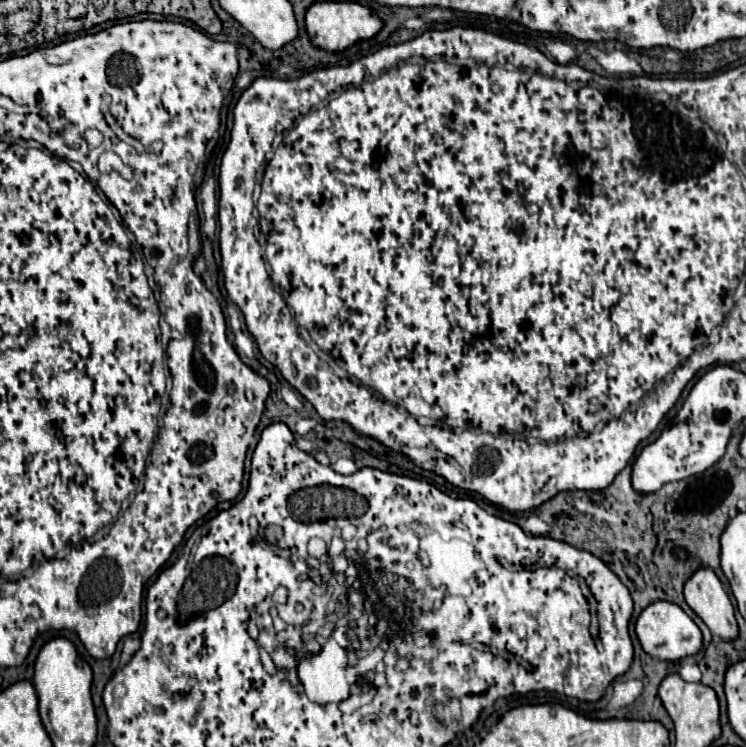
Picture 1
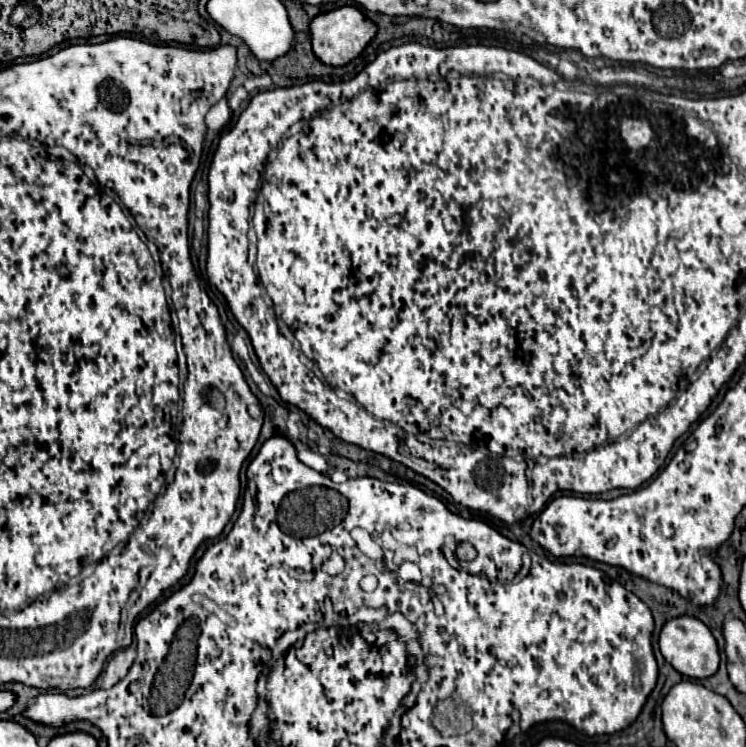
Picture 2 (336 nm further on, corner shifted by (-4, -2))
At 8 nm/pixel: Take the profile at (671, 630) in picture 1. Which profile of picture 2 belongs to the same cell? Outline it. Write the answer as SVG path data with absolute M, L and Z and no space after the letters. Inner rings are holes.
M680 616L680 618L672 618L668 620L658 636L658 646L660 652L664 656L666 662L670 662L680 674L688 676L688 678L708 678L718 670L720 664L720 654L718 654L718 646L714 636L710 634L710 630L706 628L704 622L700 622L698 618L692 616Z

